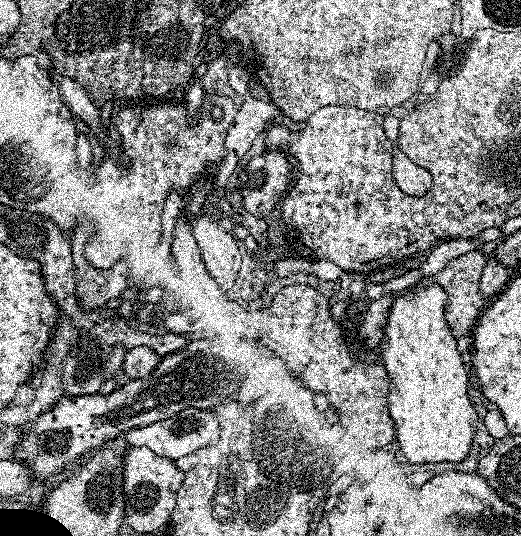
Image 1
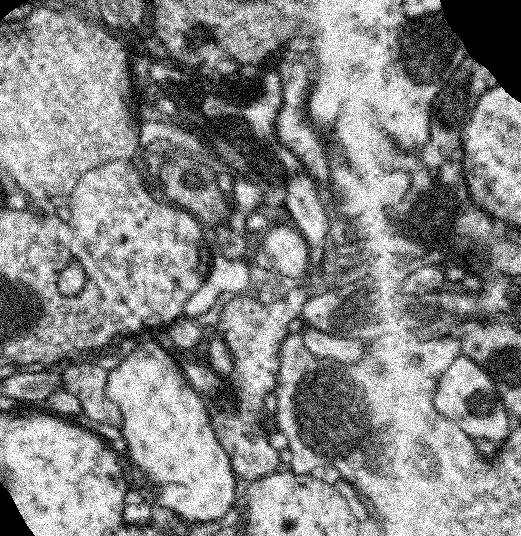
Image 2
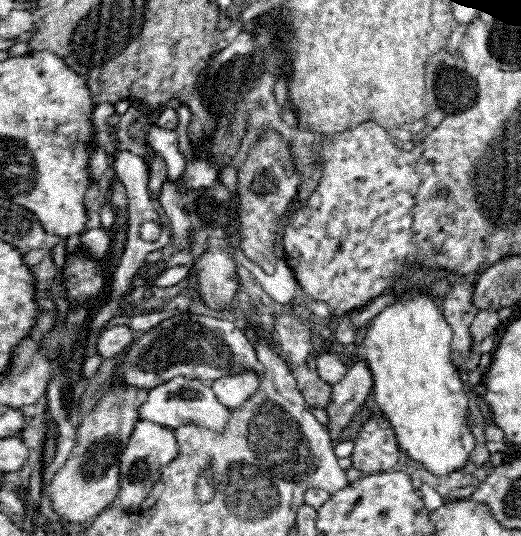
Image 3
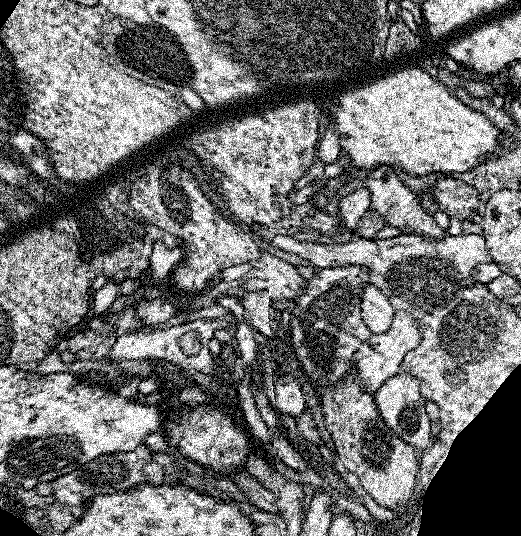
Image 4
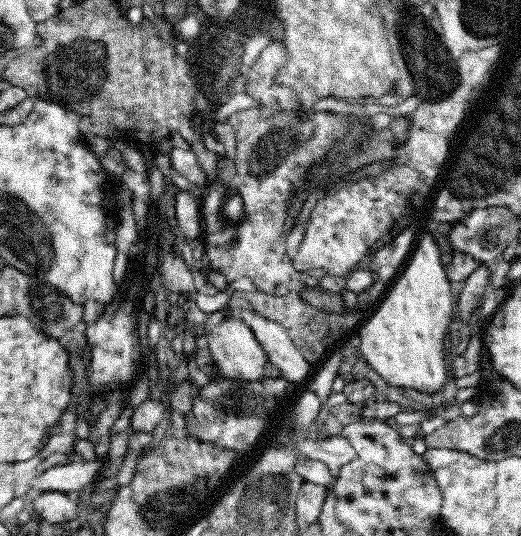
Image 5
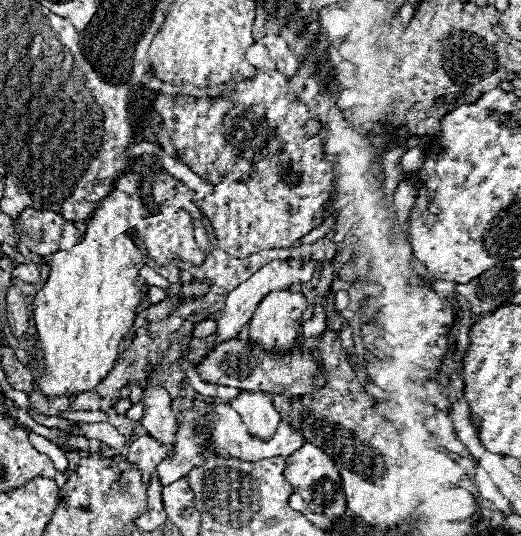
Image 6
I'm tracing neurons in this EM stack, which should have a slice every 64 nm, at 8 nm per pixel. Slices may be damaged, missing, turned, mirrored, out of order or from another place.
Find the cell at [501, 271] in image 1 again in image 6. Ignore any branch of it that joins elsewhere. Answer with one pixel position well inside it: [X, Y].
[17, 316]

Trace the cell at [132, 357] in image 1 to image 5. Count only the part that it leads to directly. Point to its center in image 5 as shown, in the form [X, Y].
[147, 416]

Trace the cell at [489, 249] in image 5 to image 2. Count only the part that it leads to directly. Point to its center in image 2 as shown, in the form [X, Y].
[32, 387]

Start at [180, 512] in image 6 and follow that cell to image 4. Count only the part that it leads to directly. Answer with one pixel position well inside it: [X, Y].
[506, 287]

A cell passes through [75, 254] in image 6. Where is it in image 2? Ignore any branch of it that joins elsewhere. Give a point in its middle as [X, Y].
[166, 418]

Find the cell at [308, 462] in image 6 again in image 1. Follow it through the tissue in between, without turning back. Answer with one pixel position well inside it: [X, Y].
[150, 483]

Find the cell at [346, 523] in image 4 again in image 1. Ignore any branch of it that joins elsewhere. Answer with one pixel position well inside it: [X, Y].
[8, 479]

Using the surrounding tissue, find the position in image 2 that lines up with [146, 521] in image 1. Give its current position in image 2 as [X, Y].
[495, 428]

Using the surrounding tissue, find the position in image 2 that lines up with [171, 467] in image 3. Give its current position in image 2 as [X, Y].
[450, 426]

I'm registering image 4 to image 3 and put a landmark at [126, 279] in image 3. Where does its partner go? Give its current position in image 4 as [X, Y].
[231, 392]

